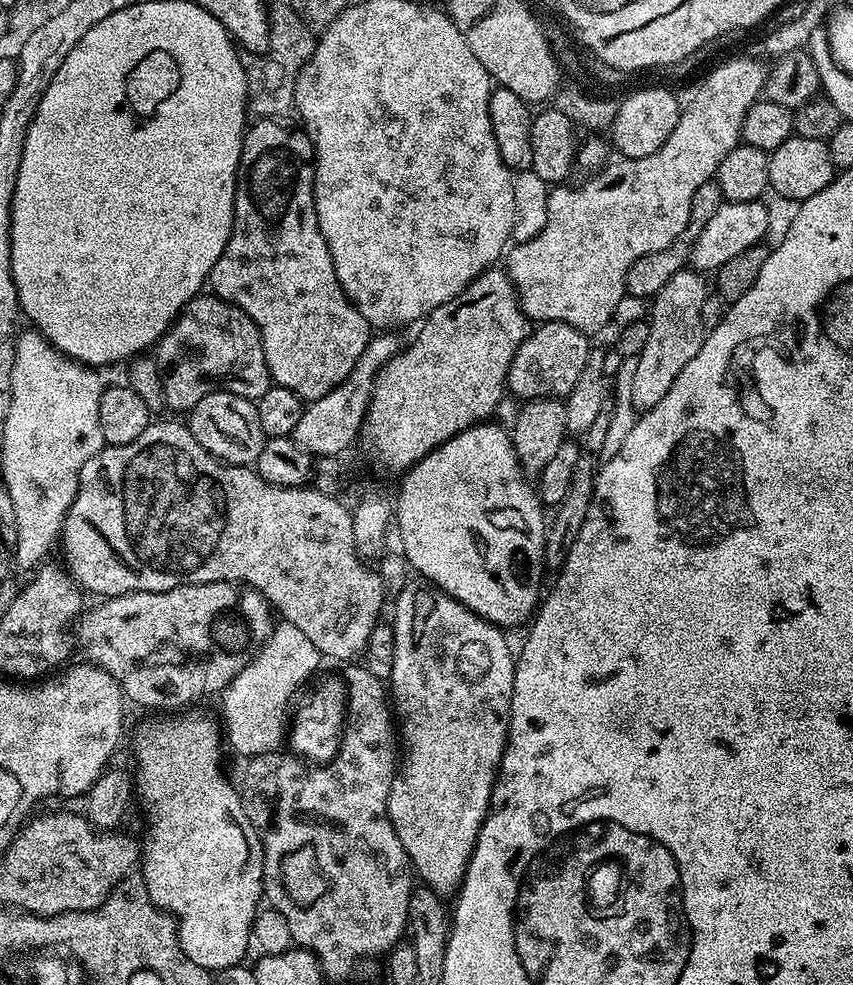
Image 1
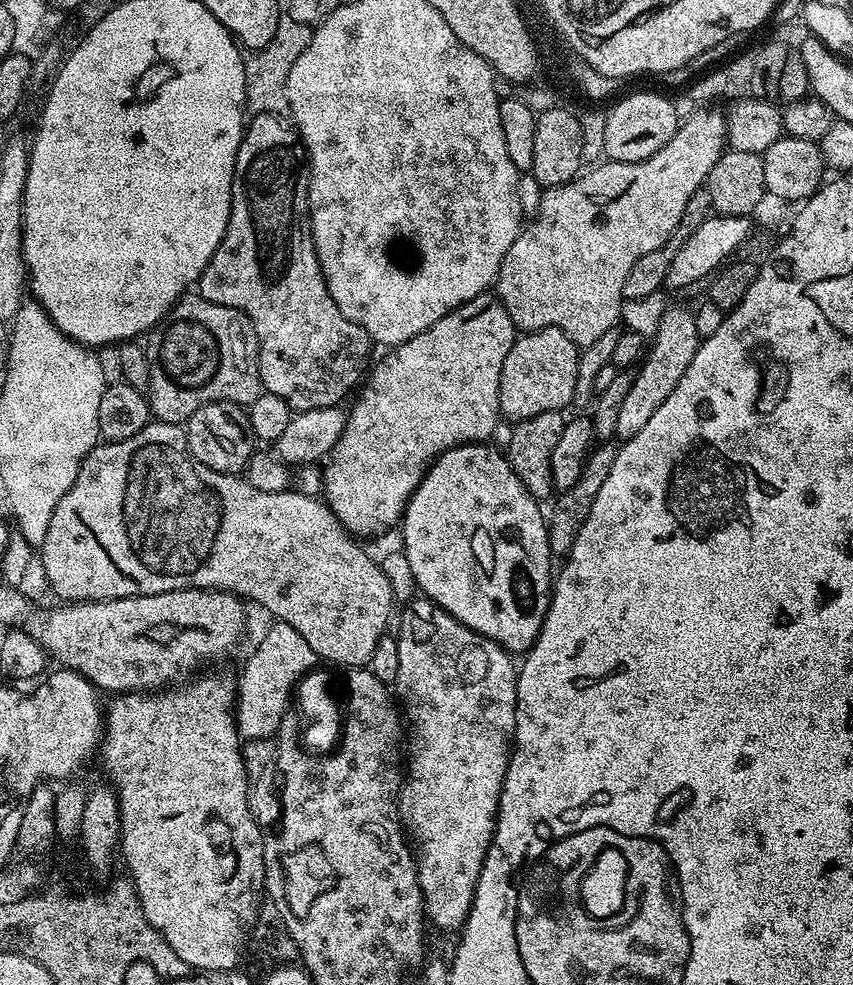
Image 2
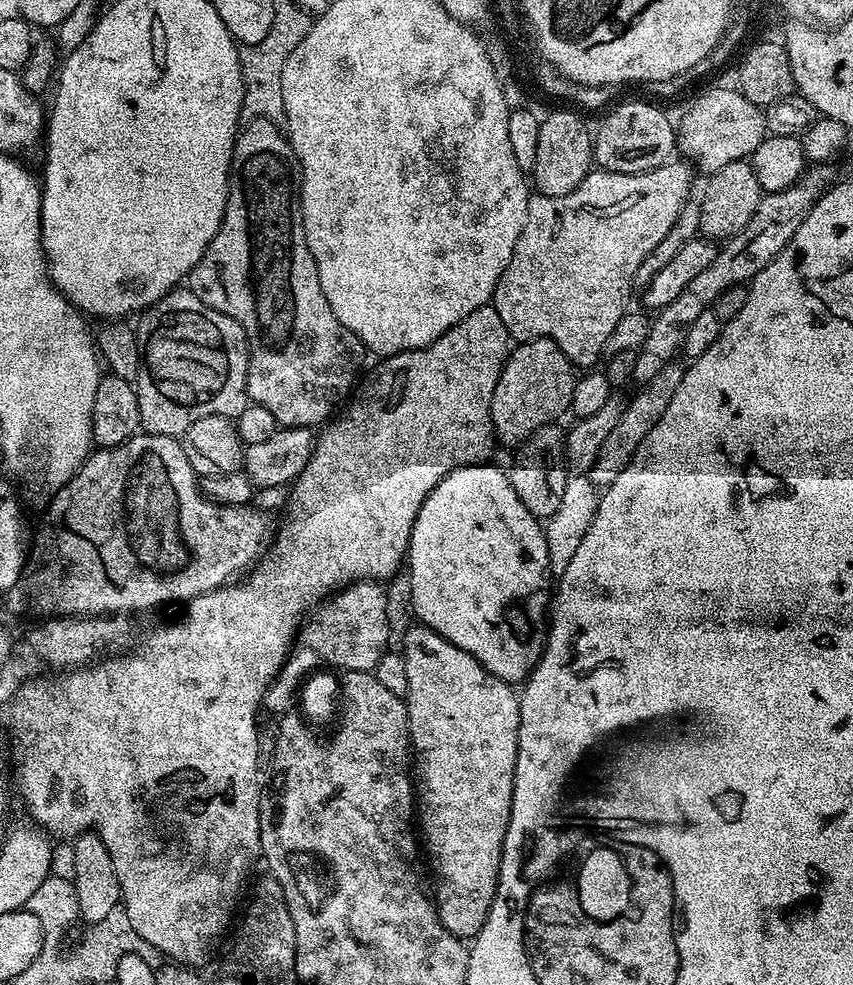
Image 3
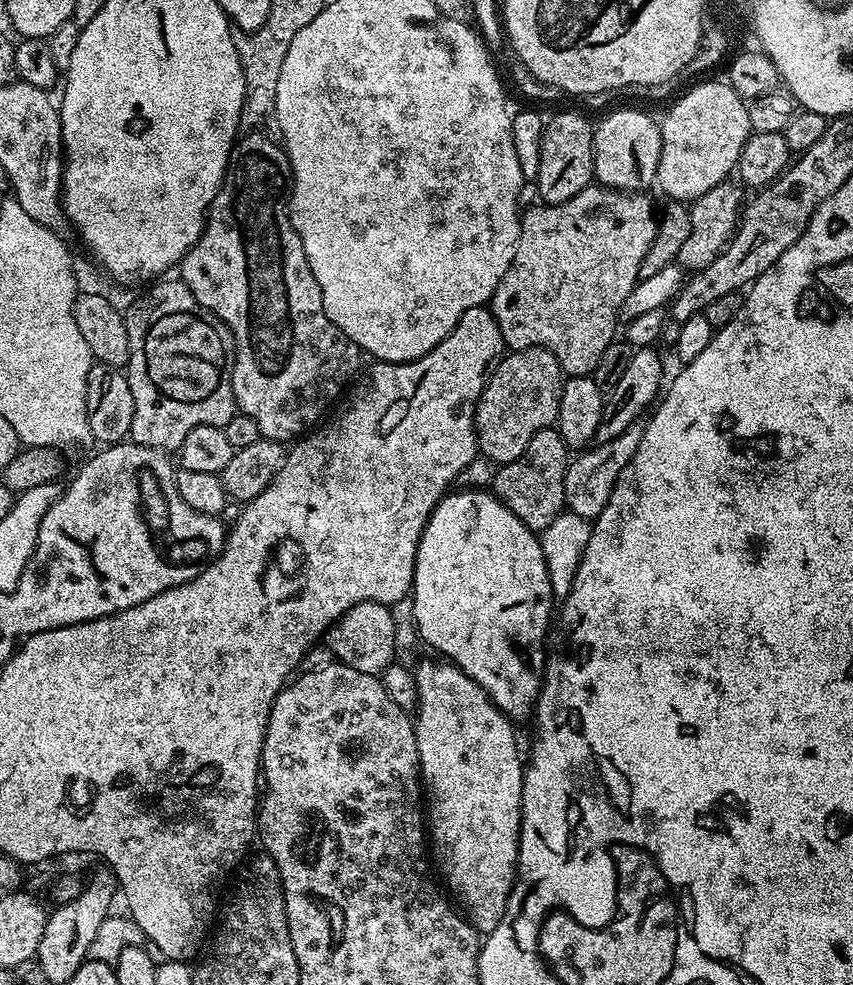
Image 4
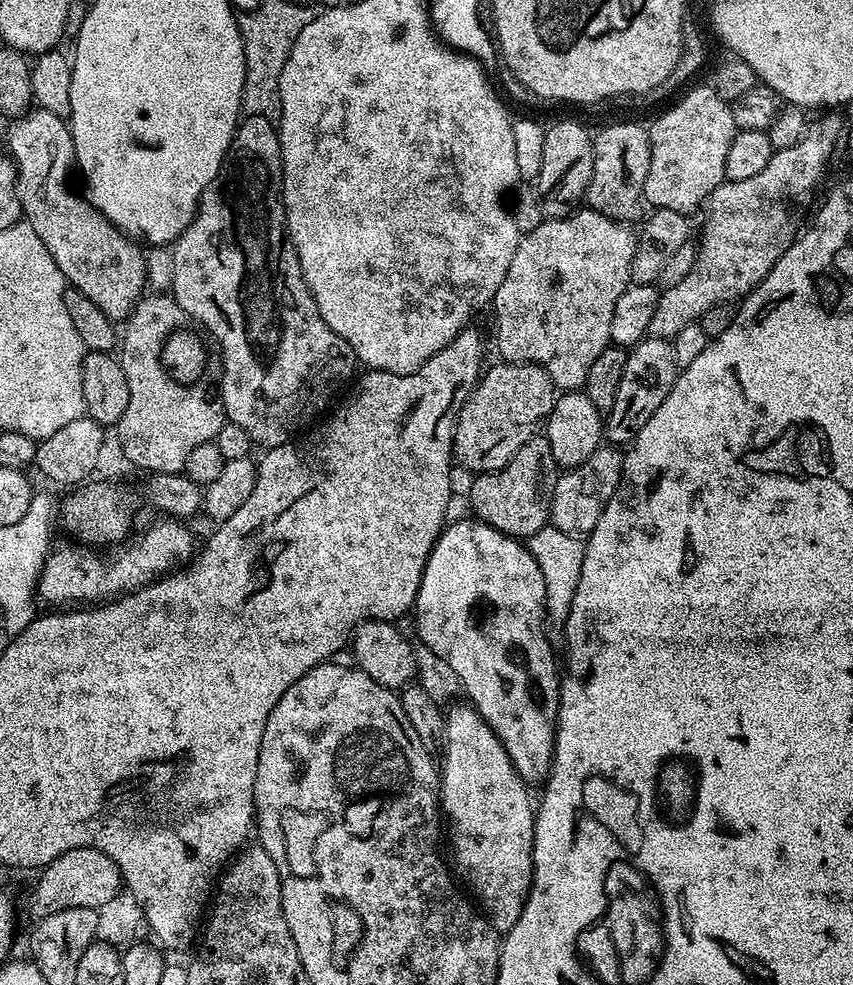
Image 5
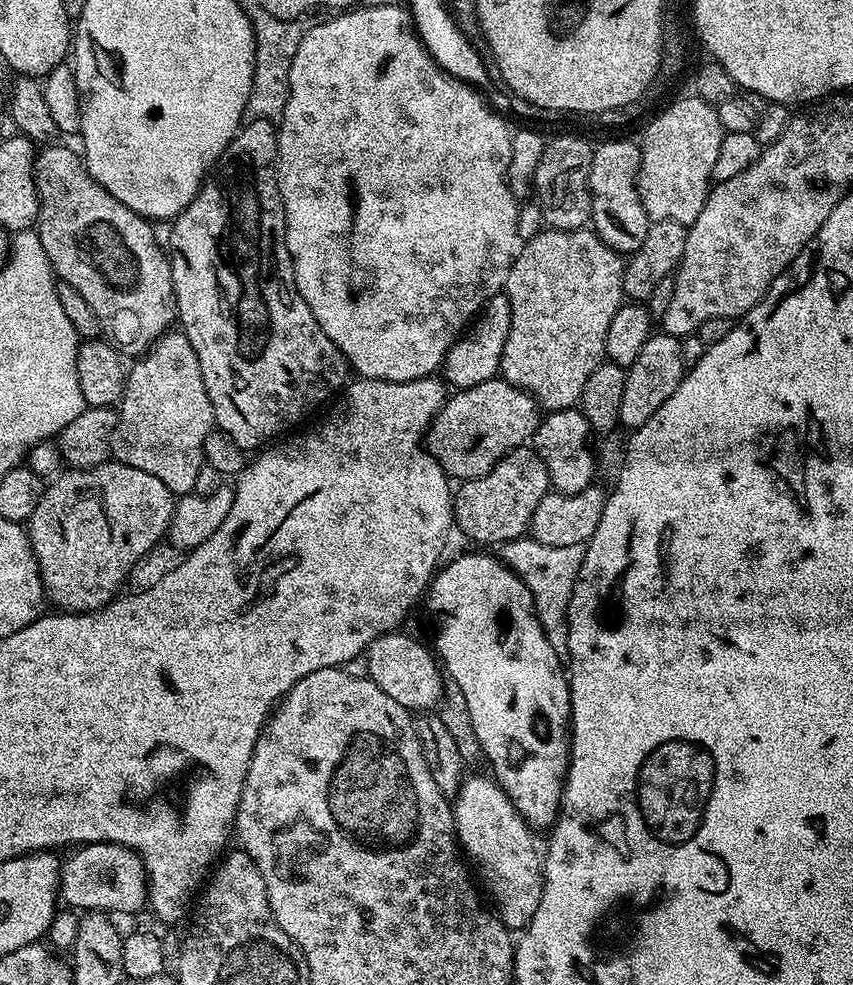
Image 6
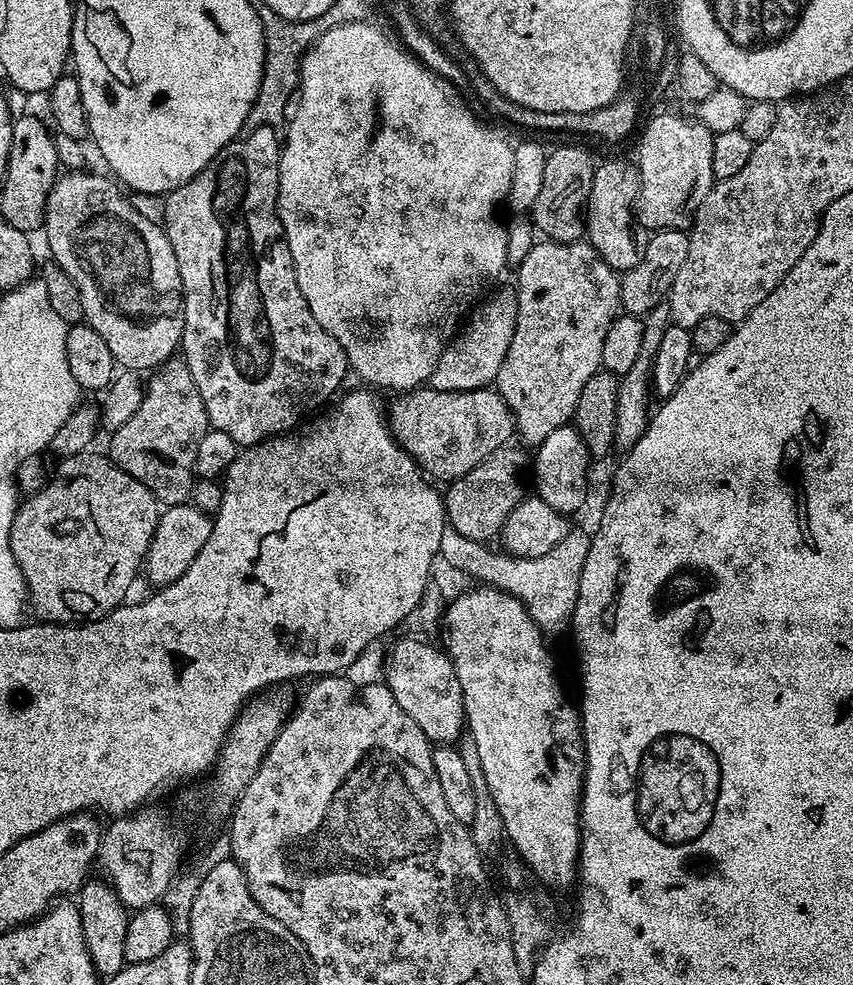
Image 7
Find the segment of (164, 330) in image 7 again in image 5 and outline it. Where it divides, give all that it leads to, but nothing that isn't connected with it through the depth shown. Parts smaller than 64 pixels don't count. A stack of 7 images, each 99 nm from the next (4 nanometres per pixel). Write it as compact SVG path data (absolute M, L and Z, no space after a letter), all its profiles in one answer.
M37 107L10 124L7 151L16 161L16 193L20 196L23 219L34 226L71 287L86 294L112 321L127 321L146 292L141 245L119 232L93 204L68 185L72 172L74 176L76 155L65 117Z

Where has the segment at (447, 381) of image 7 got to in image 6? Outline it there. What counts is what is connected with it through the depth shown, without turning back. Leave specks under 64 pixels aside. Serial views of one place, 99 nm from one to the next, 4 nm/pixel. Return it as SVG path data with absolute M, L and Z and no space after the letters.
M505 293L494 295L485 301L482 311L471 321L470 327L452 345L444 355L442 365L443 379L453 385L456 390L470 386L478 386L487 380L497 379L502 362L502 350L506 346L506 338L510 334L510 302Z

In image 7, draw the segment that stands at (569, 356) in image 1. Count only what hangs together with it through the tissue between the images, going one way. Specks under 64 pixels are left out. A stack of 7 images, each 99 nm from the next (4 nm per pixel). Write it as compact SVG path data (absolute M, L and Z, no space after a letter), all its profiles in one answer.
M421 386L411 392L397 395L393 400L396 401L393 402L392 409L387 409L386 412L386 424L392 430L392 439L408 453L421 473L433 476L433 481L451 482L462 478L487 456L494 454L494 450L505 447L511 441L508 439L514 436L512 414L505 406L500 393L491 387L465 392L447 392L431 386Z

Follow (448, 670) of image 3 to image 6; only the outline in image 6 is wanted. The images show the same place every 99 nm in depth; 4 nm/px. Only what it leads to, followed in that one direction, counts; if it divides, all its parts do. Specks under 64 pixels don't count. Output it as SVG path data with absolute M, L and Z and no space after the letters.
M488 774L469 775L460 785L460 793L454 801L454 815L459 847L474 865L478 880L480 875L479 883L482 888L484 883L485 888L483 891L492 895L491 903L496 915L510 930L527 928L534 918L534 910L538 910L538 902L542 902L544 889L542 852L539 847L536 849L533 829L529 828L510 798Z

